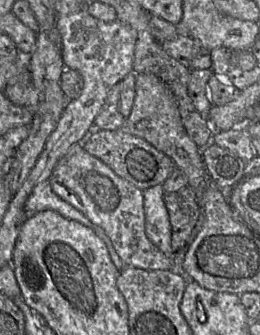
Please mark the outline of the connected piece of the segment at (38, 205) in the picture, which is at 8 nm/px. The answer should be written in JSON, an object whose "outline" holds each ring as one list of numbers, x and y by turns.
{"outline":[[50,180,38,183,25,203,25,211,28,216,45,210,53,210,65,218,78,221,92,228,94,231,98,226,80,210,59,197,53,191]]}

